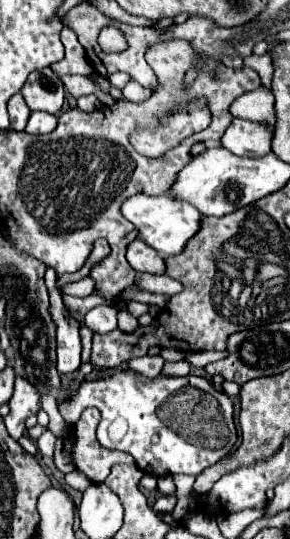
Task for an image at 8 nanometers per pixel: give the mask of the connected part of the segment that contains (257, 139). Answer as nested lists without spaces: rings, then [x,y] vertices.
[[[235,118],[221,138],[221,146],[237,156],[259,158],[271,152],[273,132],[257,122]]]

